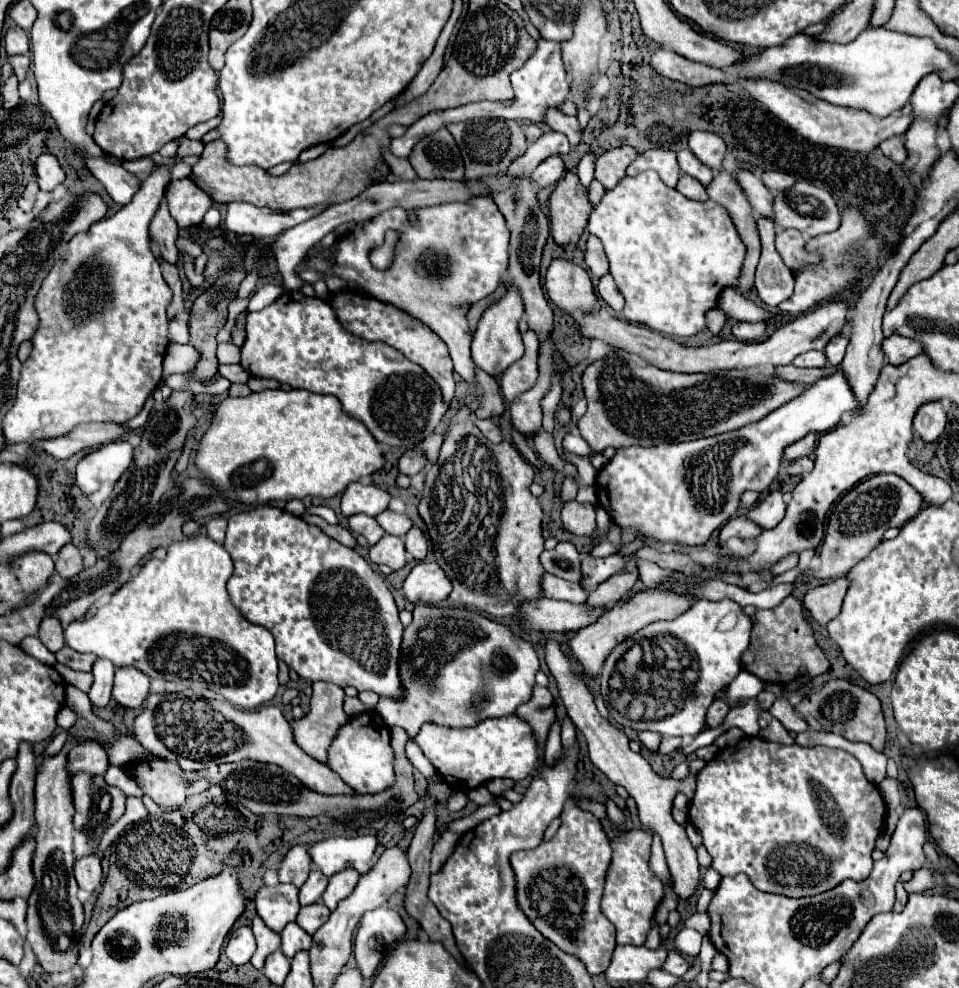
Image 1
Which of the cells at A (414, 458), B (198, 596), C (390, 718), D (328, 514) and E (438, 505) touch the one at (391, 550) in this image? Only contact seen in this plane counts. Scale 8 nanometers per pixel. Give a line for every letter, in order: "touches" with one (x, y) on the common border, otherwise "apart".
A: apart
B: apart
C: apart
D: apart
E: apart

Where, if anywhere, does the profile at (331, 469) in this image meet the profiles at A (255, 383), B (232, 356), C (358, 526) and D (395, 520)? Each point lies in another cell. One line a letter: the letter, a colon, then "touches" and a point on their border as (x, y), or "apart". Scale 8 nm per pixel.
A: touches (266, 389)
B: apart
C: apart
D: apart

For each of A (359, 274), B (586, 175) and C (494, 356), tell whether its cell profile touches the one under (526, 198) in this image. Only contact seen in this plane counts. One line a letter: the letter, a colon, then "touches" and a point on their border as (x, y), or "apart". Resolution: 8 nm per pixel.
A: touches (507, 229)
B: apart
C: touches (519, 295)

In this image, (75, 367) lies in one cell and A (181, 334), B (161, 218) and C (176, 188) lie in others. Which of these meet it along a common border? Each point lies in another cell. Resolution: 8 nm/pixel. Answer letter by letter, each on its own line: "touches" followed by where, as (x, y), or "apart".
A: touches (168, 331)
B: touches (151, 218)
C: touches (166, 188)

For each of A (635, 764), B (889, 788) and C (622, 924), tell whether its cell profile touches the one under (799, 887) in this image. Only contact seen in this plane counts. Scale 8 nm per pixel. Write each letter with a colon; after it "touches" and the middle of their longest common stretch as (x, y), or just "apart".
A: touches (695, 780)
B: touches (882, 797)
C: apart

